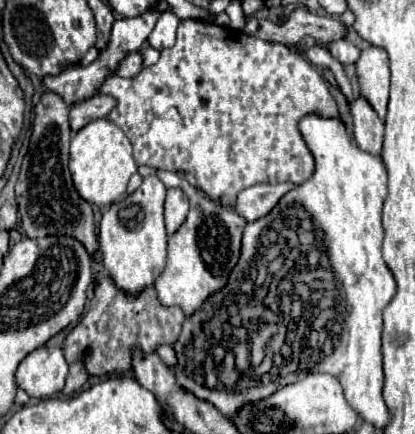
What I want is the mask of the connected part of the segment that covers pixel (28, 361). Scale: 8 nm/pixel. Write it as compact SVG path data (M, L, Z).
M41 347L29 353L17 369L17 385L31 397L51 397L65 387L69 365L61 347Z

